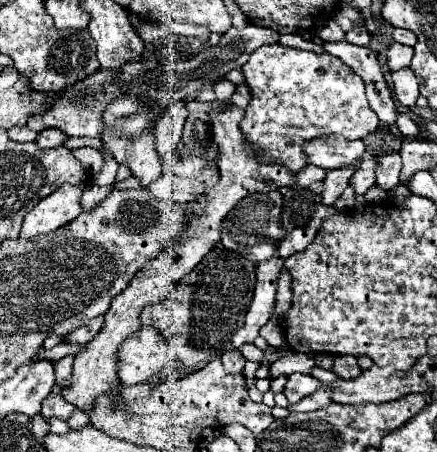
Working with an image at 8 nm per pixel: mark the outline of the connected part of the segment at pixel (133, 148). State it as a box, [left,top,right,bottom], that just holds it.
[102,129,162,187]

